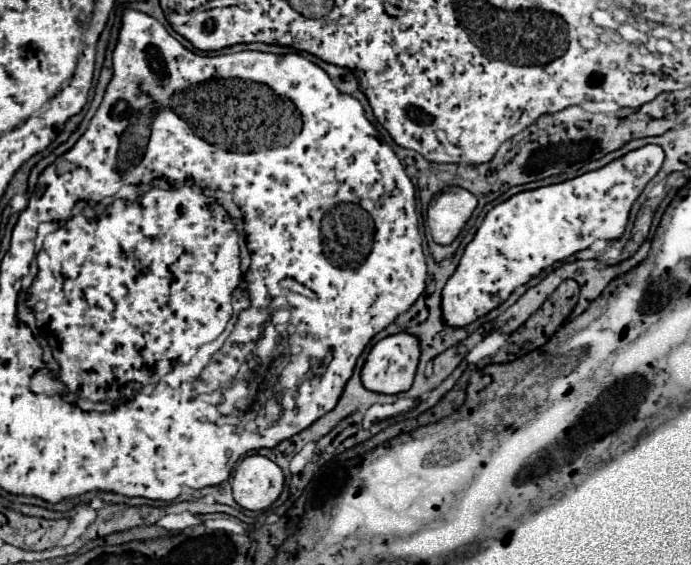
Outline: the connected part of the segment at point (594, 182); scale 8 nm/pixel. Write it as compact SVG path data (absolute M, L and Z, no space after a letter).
M645 145L603 169L565 183L523 191L495 205L443 289L443 321L451 327L465 327L501 305L513 289L555 261L587 249L597 239L619 239L625 231L631 205L657 175L663 159L665 155L659 145Z

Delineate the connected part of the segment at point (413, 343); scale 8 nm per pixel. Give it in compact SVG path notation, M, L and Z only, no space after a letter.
M409 333L389 335L389 337L385 337L385 339L381 339L379 343L373 345L373 349L371 349L369 357L367 357L367 363L365 363L363 371L361 371L361 381L365 383L365 387L369 391L399 395L403 391L411 389L419 355L421 355L421 349L419 349L417 337L413 337Z

